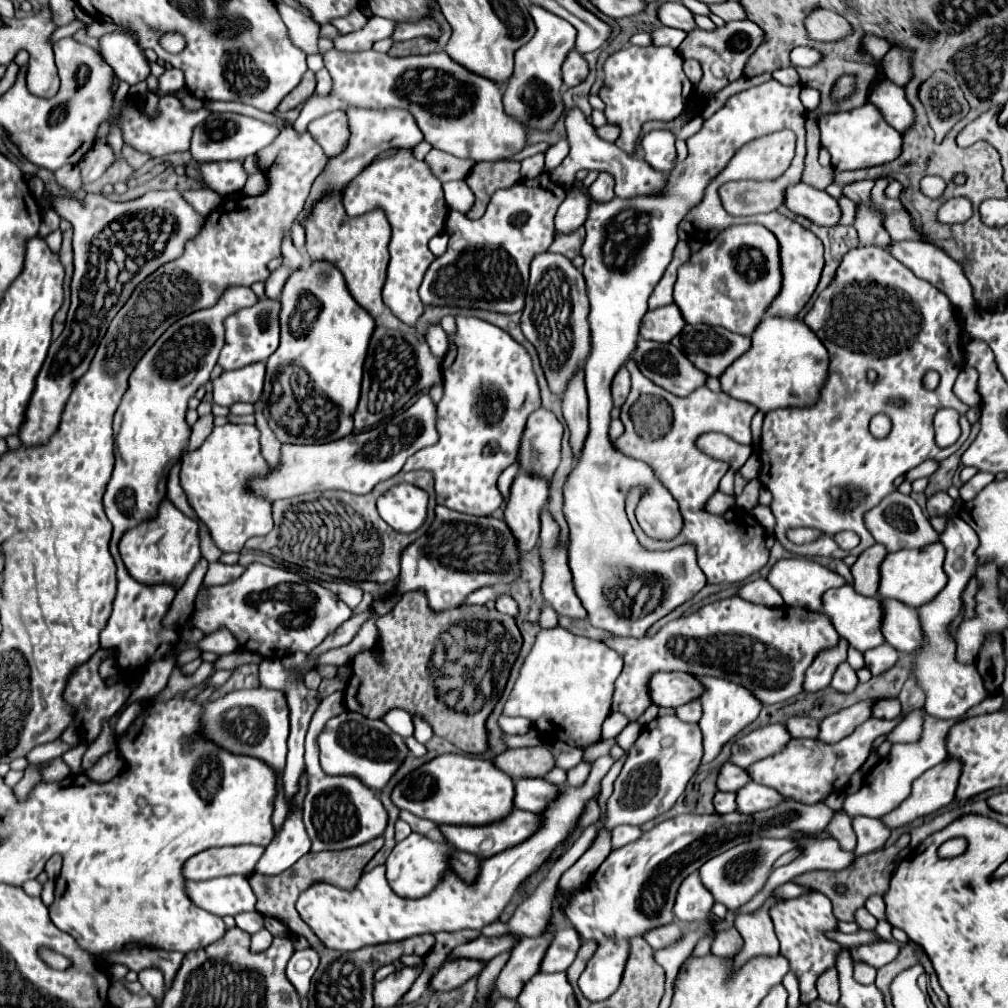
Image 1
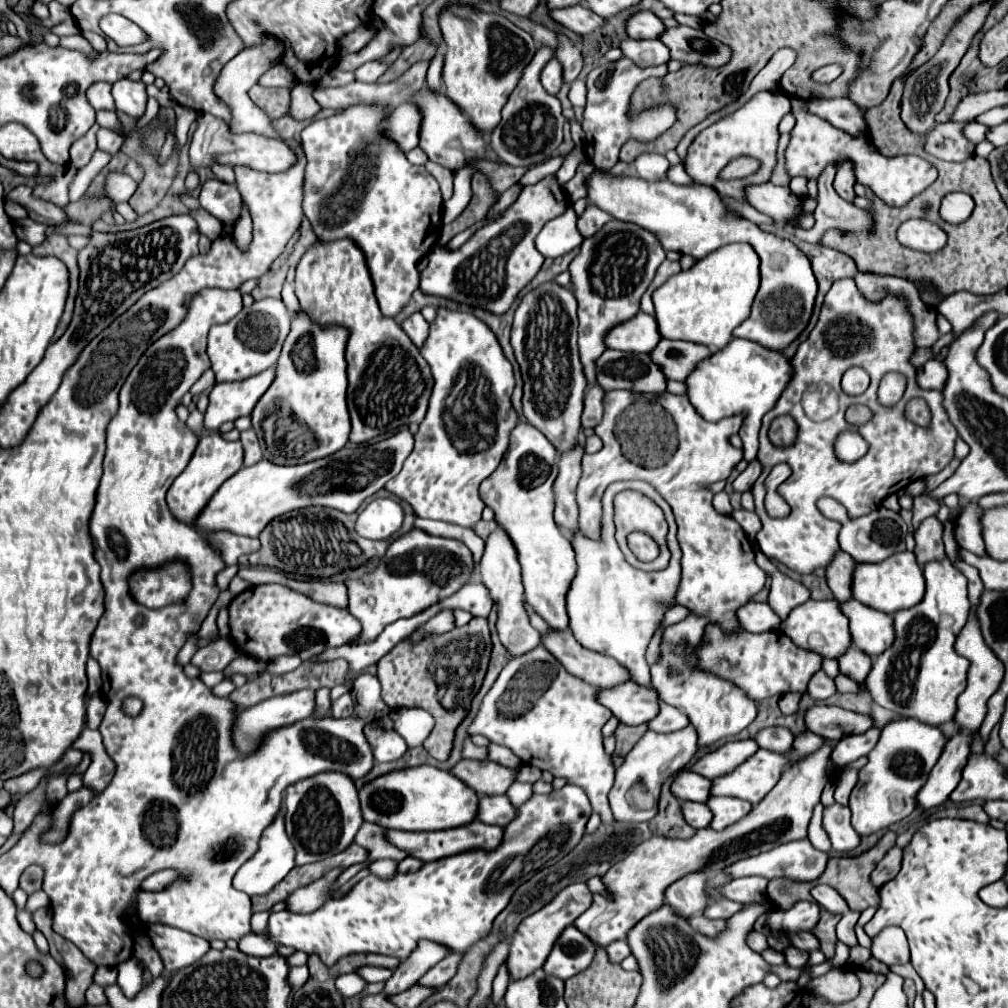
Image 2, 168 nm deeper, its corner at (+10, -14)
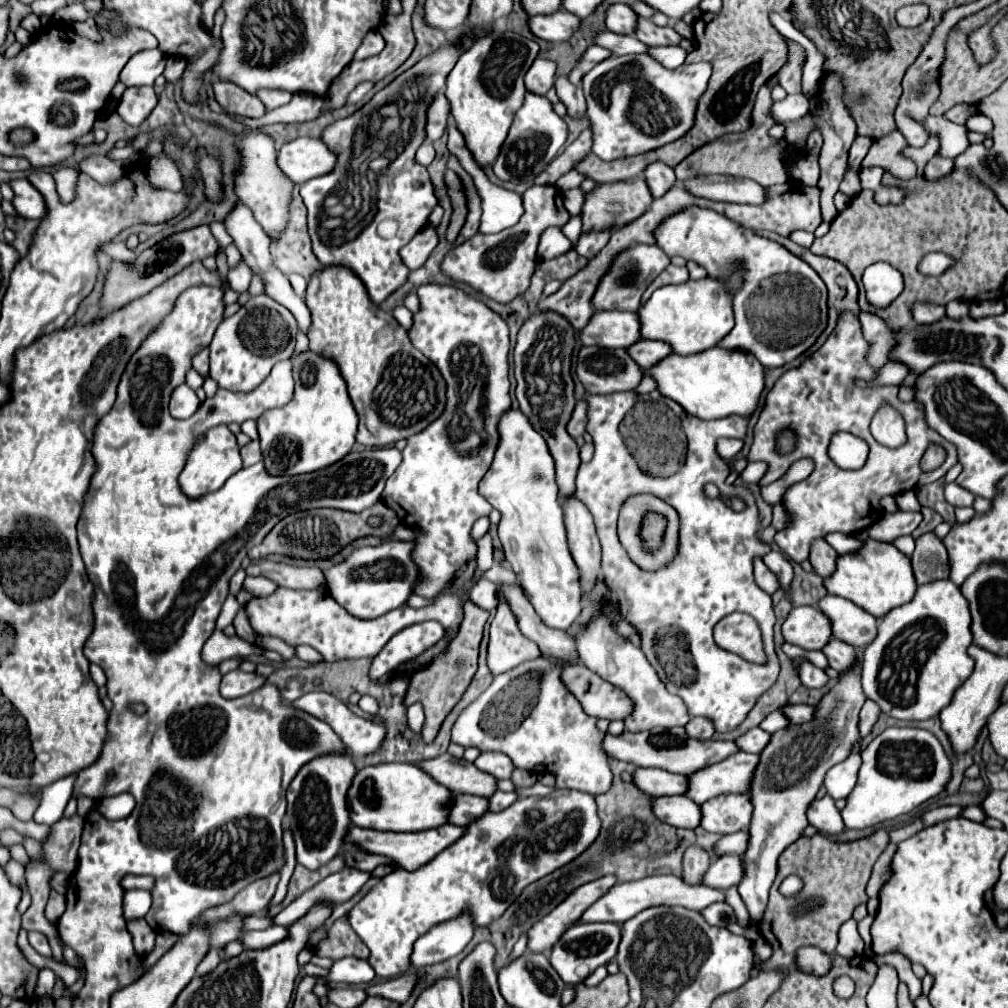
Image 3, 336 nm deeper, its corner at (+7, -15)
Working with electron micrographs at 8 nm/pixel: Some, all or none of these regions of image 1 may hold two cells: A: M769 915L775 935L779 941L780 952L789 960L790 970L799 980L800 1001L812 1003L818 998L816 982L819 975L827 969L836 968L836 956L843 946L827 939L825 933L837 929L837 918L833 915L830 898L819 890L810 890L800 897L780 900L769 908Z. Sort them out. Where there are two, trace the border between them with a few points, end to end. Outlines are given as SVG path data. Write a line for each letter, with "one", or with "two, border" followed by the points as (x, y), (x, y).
A: one

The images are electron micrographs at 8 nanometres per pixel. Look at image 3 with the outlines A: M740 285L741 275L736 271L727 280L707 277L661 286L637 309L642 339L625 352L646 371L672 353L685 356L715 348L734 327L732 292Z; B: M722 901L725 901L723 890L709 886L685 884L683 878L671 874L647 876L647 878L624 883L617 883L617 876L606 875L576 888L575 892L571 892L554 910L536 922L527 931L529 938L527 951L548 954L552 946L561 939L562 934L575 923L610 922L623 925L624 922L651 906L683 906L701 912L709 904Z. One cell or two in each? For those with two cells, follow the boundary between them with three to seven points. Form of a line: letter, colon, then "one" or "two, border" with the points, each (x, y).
A: two, border (642, 338), (661, 340), (671, 348), (672, 352)
B: two, border (616, 884), (599, 897), (581, 915), (577, 922)

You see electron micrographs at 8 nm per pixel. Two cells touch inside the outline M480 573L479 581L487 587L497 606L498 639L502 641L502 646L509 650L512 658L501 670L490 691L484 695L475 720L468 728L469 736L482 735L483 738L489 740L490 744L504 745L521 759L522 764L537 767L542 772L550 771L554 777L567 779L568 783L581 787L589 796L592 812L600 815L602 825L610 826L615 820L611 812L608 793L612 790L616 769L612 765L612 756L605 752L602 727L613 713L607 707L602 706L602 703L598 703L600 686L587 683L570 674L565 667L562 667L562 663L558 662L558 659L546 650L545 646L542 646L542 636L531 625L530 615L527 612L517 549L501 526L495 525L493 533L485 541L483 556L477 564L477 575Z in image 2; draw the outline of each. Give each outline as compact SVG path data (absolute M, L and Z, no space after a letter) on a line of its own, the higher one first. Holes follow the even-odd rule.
M495 525L493 533L487 537L483 556L477 564L478 579L489 591L497 606L498 621L496 629L502 646L509 650L510 656L521 656L541 644L541 634L530 623L530 615L526 608L525 588L522 582L521 565L518 562L517 549L512 539L506 535L501 526Z
M539 644L528 653L512 656L501 670L495 684L484 695L475 720L468 728L469 736L482 735L490 744L504 745L521 759L522 764L537 767L542 772L550 771L554 777L567 779L568 783L581 787L589 796L592 812L600 815L602 825L610 826L615 820L608 793L612 790L616 769L612 765L612 756L605 752L602 727L613 713L602 706L602 703L598 703L598 691L601 691L600 686L587 683L570 674L545 646Z

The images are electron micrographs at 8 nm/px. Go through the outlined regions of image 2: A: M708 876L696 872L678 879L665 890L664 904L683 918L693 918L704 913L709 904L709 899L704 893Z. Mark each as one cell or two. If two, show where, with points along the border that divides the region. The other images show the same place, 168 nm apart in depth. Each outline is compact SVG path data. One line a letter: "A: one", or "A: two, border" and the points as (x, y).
A: one

